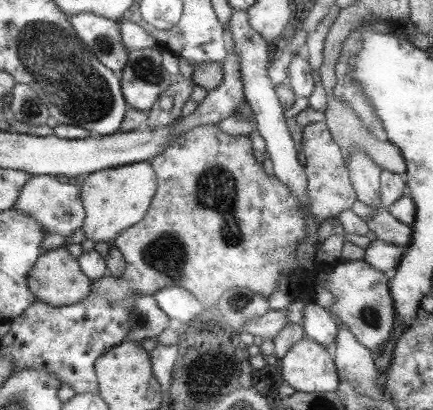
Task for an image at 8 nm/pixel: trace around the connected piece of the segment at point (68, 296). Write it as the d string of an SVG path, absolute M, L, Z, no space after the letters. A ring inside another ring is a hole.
M67 247L44 252L30 277L32 291L38 296L38 299L54 304L56 307L80 303L94 292L93 279L83 271L81 259L72 255Z

